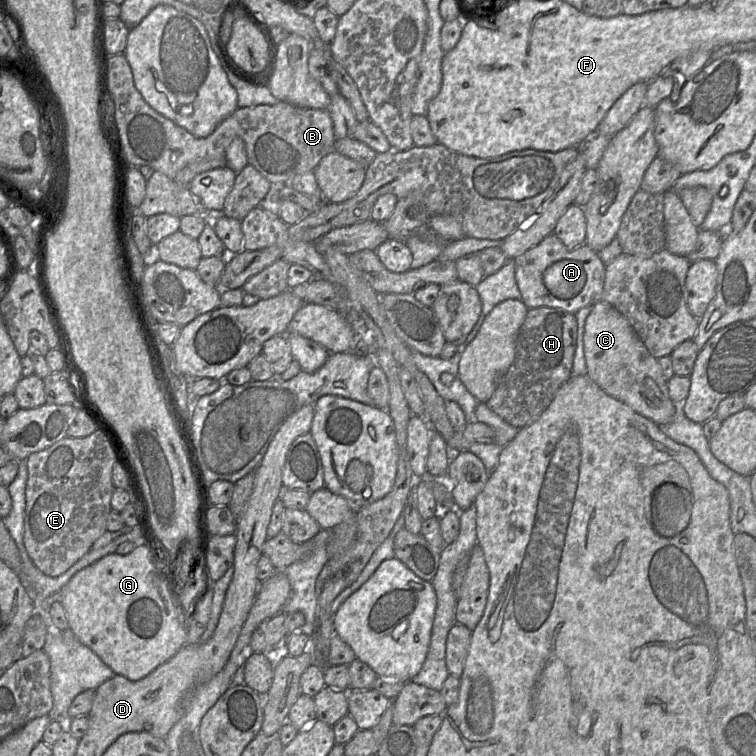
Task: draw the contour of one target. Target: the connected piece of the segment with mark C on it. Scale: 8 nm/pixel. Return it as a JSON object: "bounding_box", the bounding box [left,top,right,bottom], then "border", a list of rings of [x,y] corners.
{"bounding_box":[584,300,678,425],"border":[[[604,300],[593,304],[586,318],[584,356],[586,375],[608,395],[658,425],[674,419],[678,406],[669,397],[658,359],[649,353],[627,318]]]}

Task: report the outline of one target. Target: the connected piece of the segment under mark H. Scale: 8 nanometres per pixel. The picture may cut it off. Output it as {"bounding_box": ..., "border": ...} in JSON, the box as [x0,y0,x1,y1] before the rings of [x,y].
{"bounding_box":[486,309,577,429],"border":[[[528,309],[519,329],[515,357],[499,378],[486,405],[508,424],[521,429],[538,418],[553,400],[558,389],[572,376],[577,339],[574,314],[562,309]]]}

